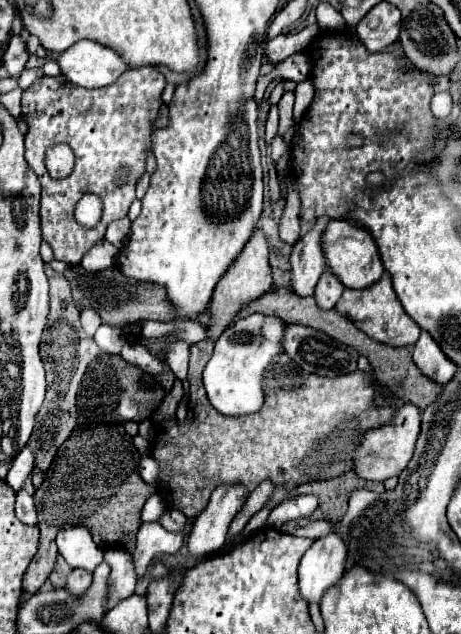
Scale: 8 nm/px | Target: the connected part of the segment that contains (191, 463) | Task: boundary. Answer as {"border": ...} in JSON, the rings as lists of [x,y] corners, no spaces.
{"border":[[[198,342],[192,346],[188,370],[190,382],[188,416],[182,424],[176,420],[164,422],[162,432],[158,432],[156,440],[152,442],[152,456],[160,462],[158,494],[166,500],[168,508],[182,510],[188,518],[196,518],[202,510],[206,510],[212,490],[220,484],[244,484],[246,492],[252,494],[264,480],[270,480],[274,488],[292,490],[306,482],[330,480],[352,470],[356,448],[362,444],[364,434],[372,428],[380,428],[386,422],[390,422],[398,410],[392,404],[390,406],[376,404],[376,390],[380,386],[368,372],[354,370],[350,374],[334,378],[306,374],[284,352],[278,354],[278,358],[274,358],[274,366],[270,366],[270,370],[266,372],[266,402],[262,410],[242,418],[226,418],[210,406],[206,390],[202,386],[202,368],[210,360],[212,348],[214,348],[212,342]]]}

